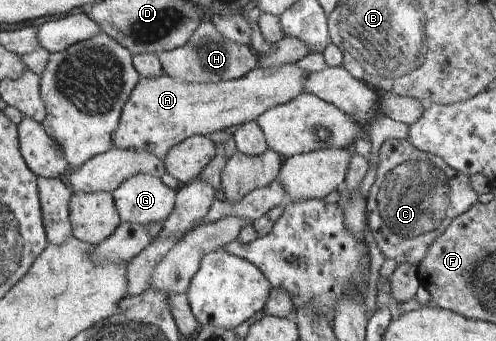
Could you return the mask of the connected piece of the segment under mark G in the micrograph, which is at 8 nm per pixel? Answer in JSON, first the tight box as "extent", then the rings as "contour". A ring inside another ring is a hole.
{"extent":[112,174,175,222],"contour":[[[148,174],[131,176],[112,194],[121,215],[121,222],[164,222],[174,212],[175,190],[167,188],[159,178]]]}

